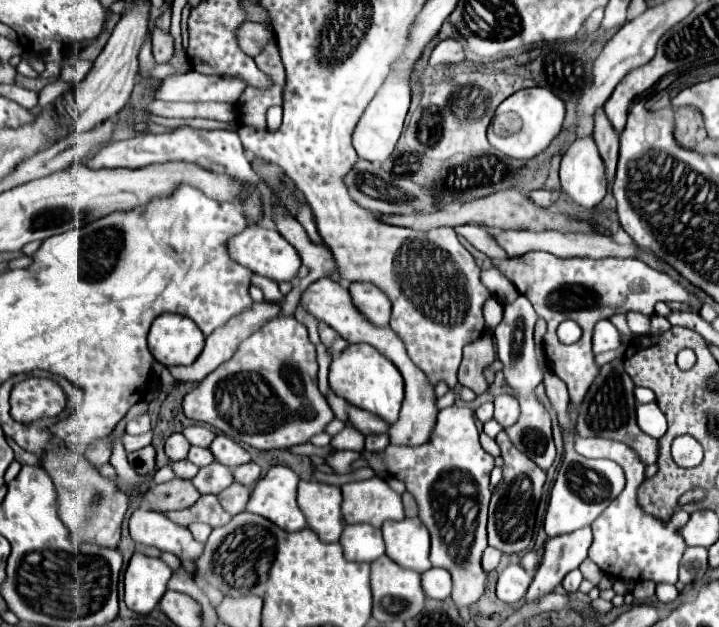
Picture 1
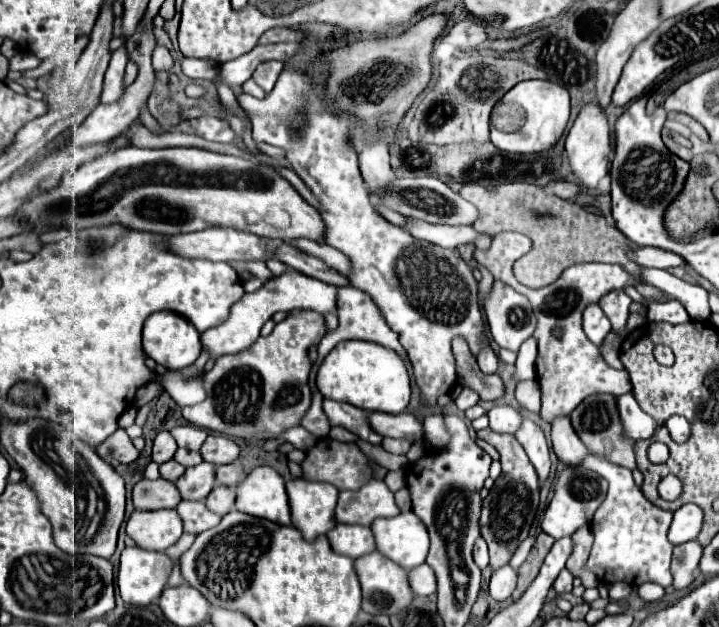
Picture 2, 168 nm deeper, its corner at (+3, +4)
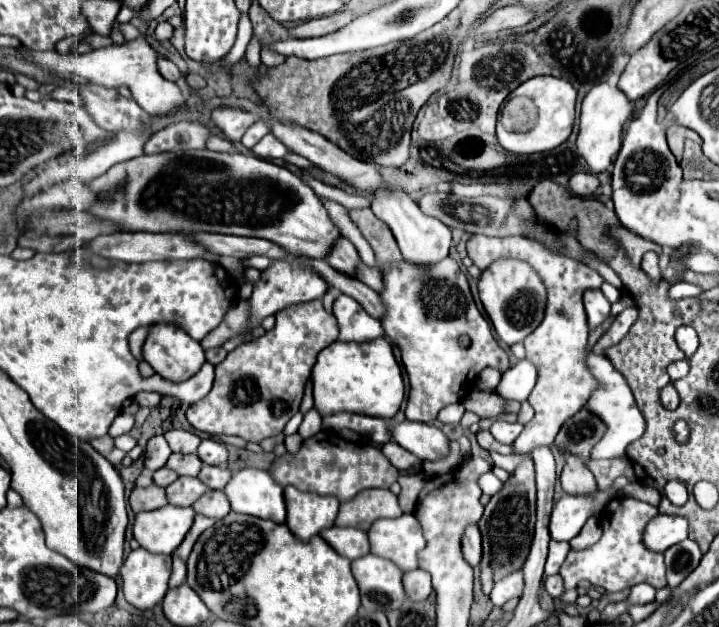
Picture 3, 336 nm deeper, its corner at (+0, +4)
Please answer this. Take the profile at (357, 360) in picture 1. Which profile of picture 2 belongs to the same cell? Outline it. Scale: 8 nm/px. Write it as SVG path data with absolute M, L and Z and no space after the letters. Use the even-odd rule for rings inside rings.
M341 341L329 351L317 371L317 387L323 397L347 401L365 411L403 413L411 399L409 373L401 357L371 341Z

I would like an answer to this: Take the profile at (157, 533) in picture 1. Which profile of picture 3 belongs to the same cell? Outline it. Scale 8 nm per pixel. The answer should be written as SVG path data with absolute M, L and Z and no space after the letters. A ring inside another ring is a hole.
M166 505L156 511L138 513L134 519L134 539L150 553L172 553L194 523L192 507Z

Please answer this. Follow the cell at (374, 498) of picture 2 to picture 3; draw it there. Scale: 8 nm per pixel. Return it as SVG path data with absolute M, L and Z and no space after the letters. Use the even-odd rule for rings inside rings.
M364 489L354 499L340 505L336 525L368 531L376 519L400 515L402 509L398 505L398 497L390 489Z

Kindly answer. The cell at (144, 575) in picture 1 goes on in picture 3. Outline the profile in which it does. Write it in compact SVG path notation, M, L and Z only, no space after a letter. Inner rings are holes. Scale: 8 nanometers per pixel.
M142 547L130 551L120 573L126 601L142 611L152 609L168 591L170 571L170 555L154 555Z

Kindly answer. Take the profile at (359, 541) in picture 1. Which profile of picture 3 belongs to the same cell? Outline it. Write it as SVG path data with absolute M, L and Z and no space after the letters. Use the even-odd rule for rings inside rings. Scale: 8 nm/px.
M330 527L320 531L320 537L326 539L326 543L338 551L340 555L344 555L346 559L358 559L362 555L370 553L370 545L368 545L368 535L360 529L354 527Z

